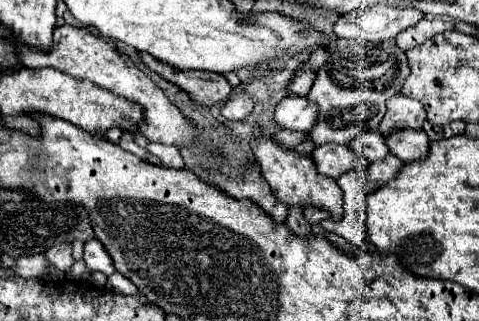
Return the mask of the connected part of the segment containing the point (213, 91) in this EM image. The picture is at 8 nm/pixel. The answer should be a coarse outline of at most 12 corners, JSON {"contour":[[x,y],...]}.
{"contour":[[151,55],[151,71],[179,85],[201,105],[229,99],[231,85],[207,71],[175,71]]}

